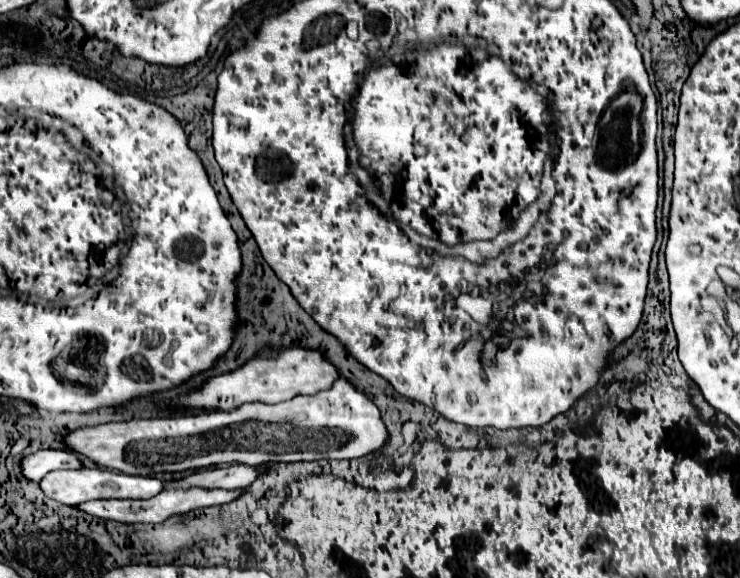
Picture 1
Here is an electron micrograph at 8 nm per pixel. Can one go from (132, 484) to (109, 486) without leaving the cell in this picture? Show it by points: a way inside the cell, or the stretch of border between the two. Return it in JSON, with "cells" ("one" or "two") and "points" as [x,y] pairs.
{"cells":"one","points":[[111,481]]}

